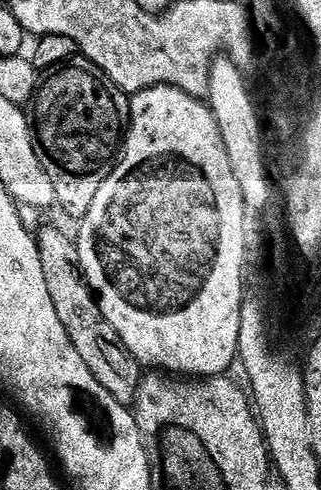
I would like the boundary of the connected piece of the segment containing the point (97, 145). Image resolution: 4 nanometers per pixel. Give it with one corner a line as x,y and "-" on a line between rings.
72,59
54,69
46,70
38,82
33,98
35,114
29,117
29,124
35,142
33,151
37,151
37,159
53,179
53,191
58,208
63,208
74,219
82,219
93,207
93,199
97,199
97,191
101,191
101,183
110,175
115,167
117,154
121,149
121,138
125,133
125,113
119,110
115,84
100,71
96,65
86,59

